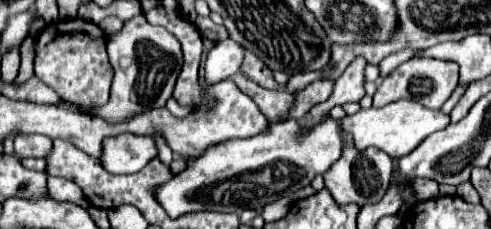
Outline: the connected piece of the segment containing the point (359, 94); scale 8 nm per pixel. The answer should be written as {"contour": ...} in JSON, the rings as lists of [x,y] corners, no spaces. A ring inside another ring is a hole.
{"contour":[[[356,57],[348,67],[346,71],[342,73],[342,77],[334,83],[334,93],[330,95],[330,99],[326,103],[320,103],[318,107],[312,107],[310,111],[310,117],[320,123],[322,115],[328,113],[332,107],[336,105],[344,105],[348,101],[360,101],[366,91],[364,91],[364,67],[368,65],[368,61],[364,57]]]}

